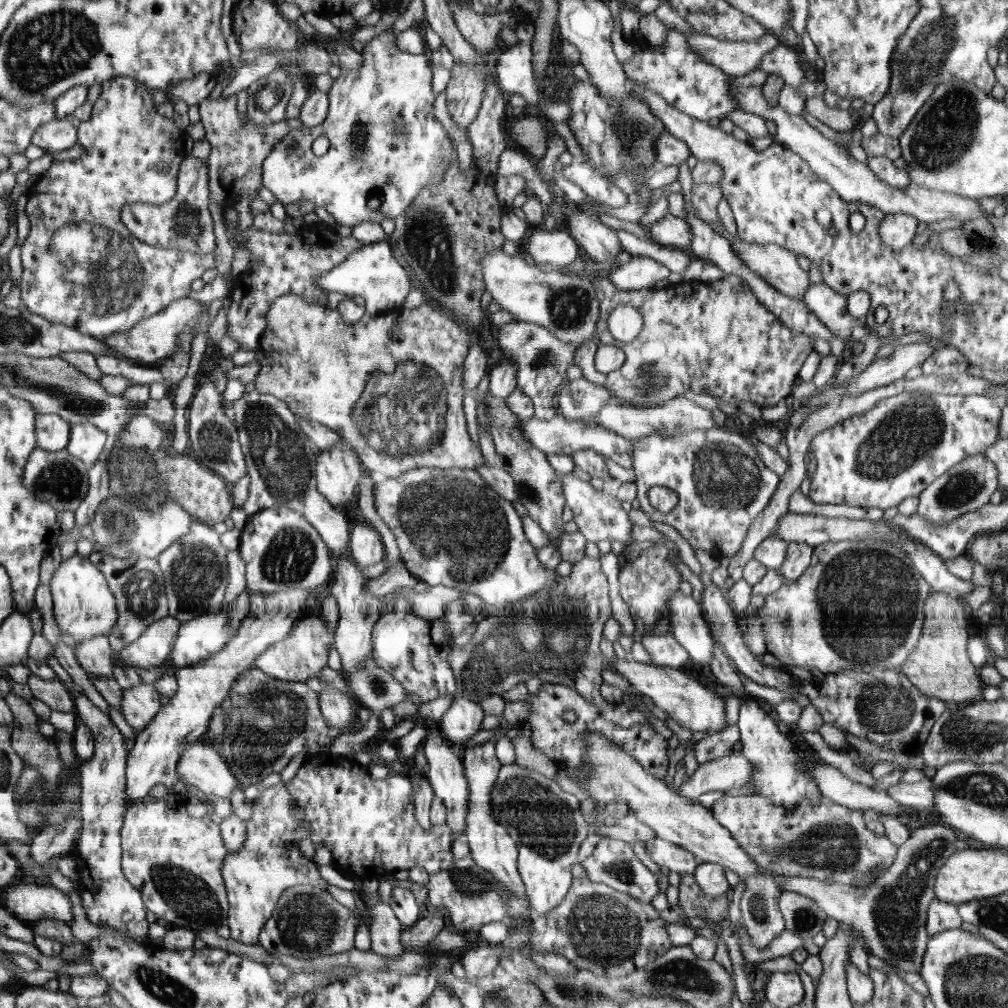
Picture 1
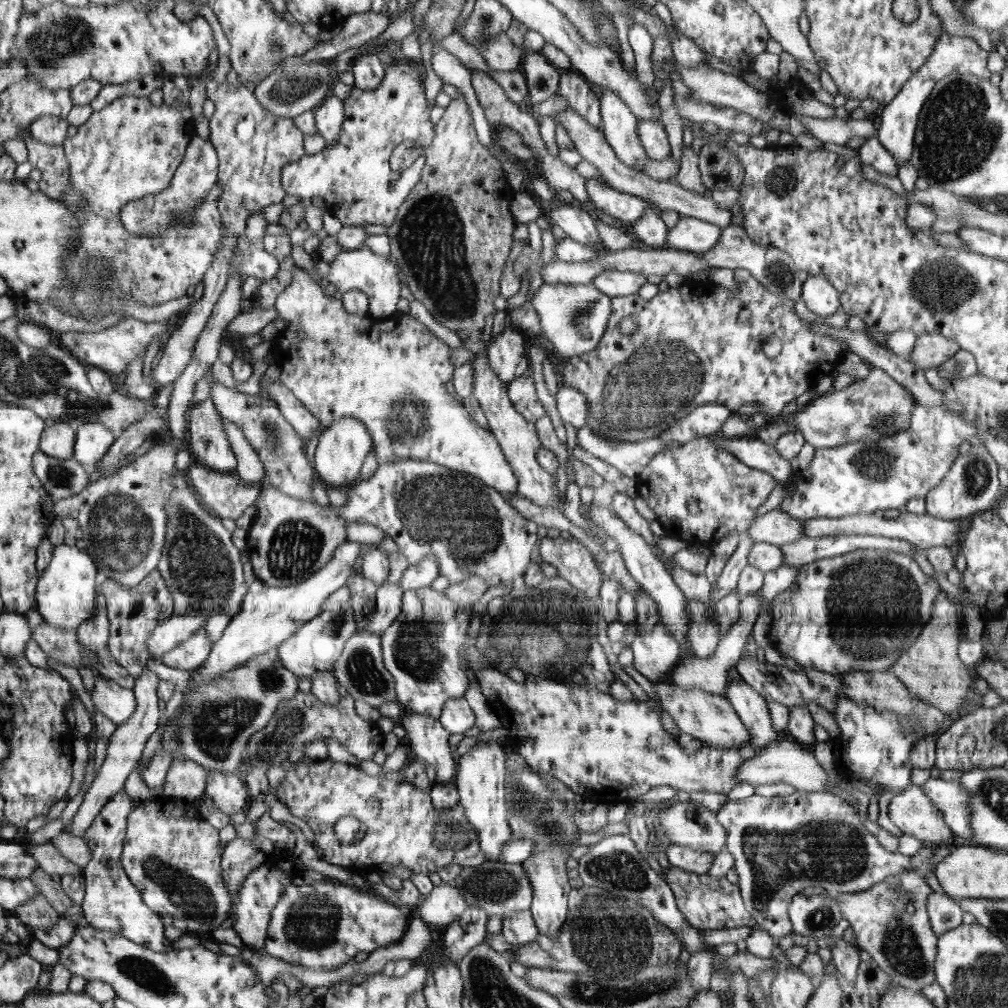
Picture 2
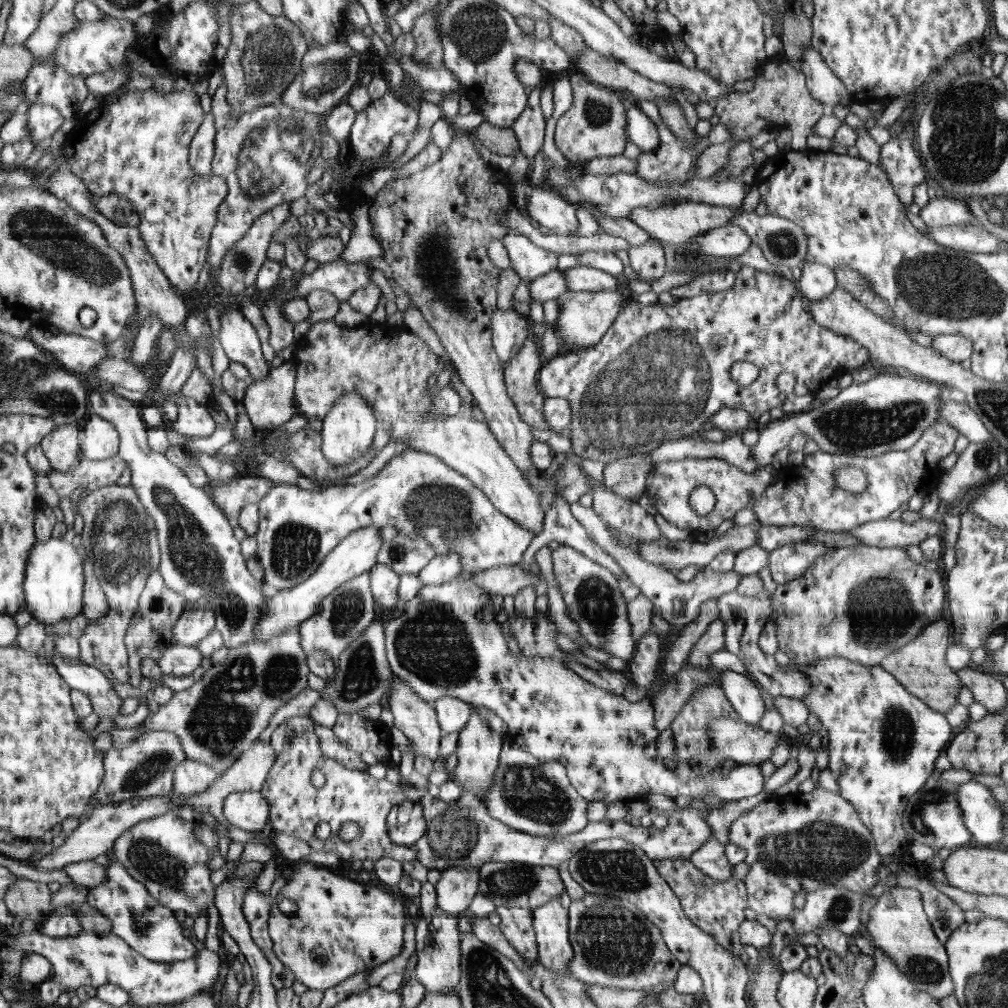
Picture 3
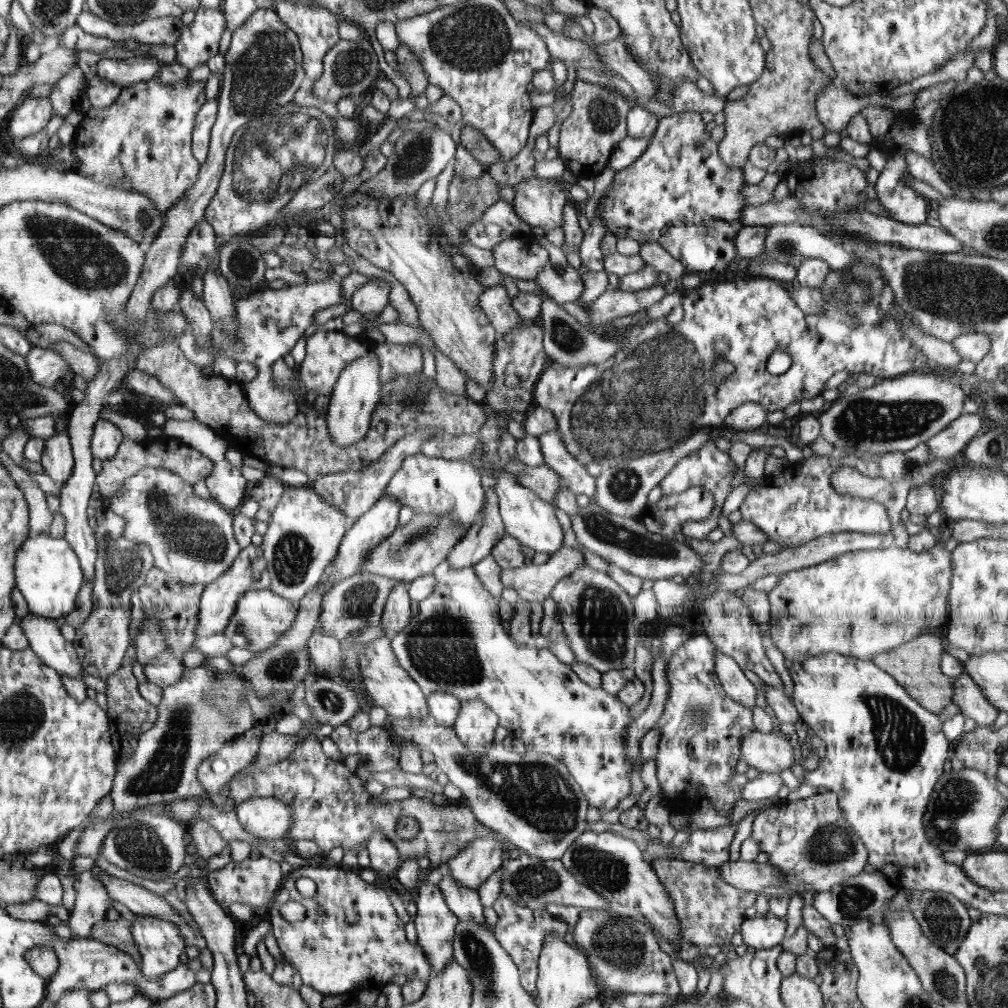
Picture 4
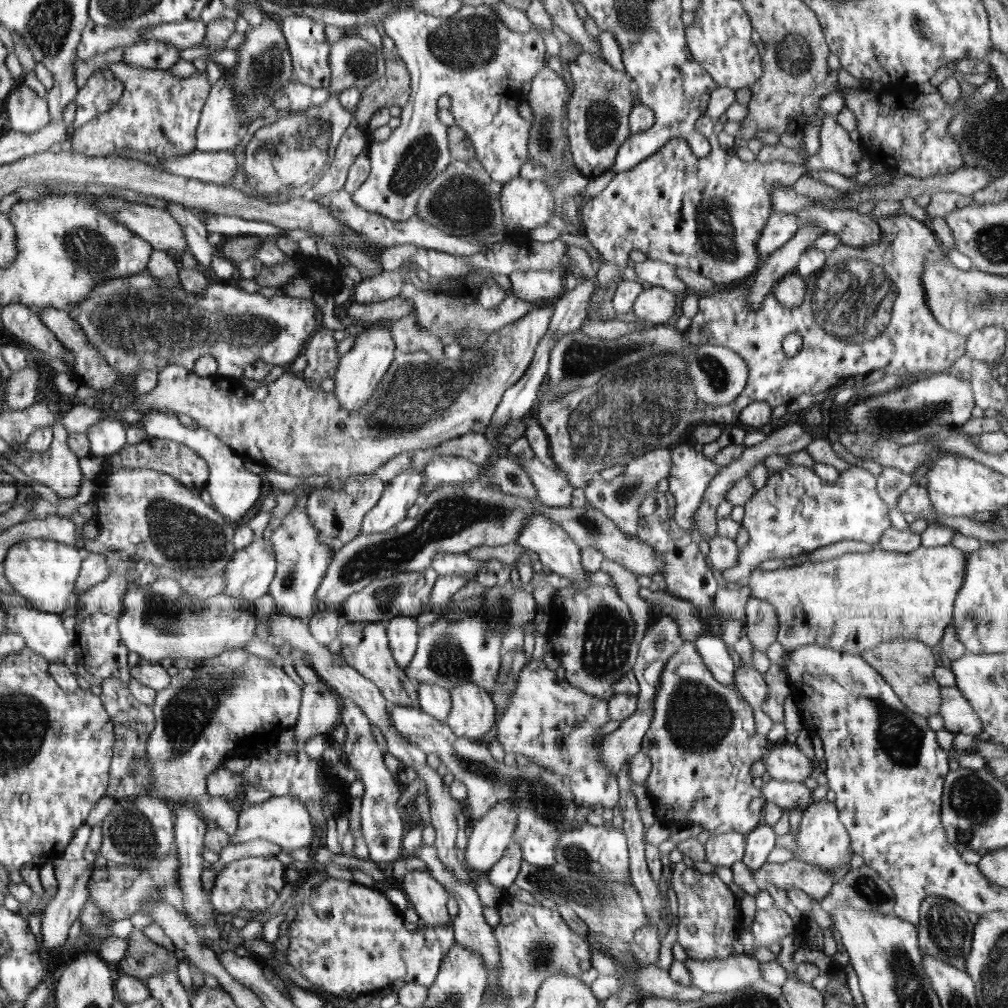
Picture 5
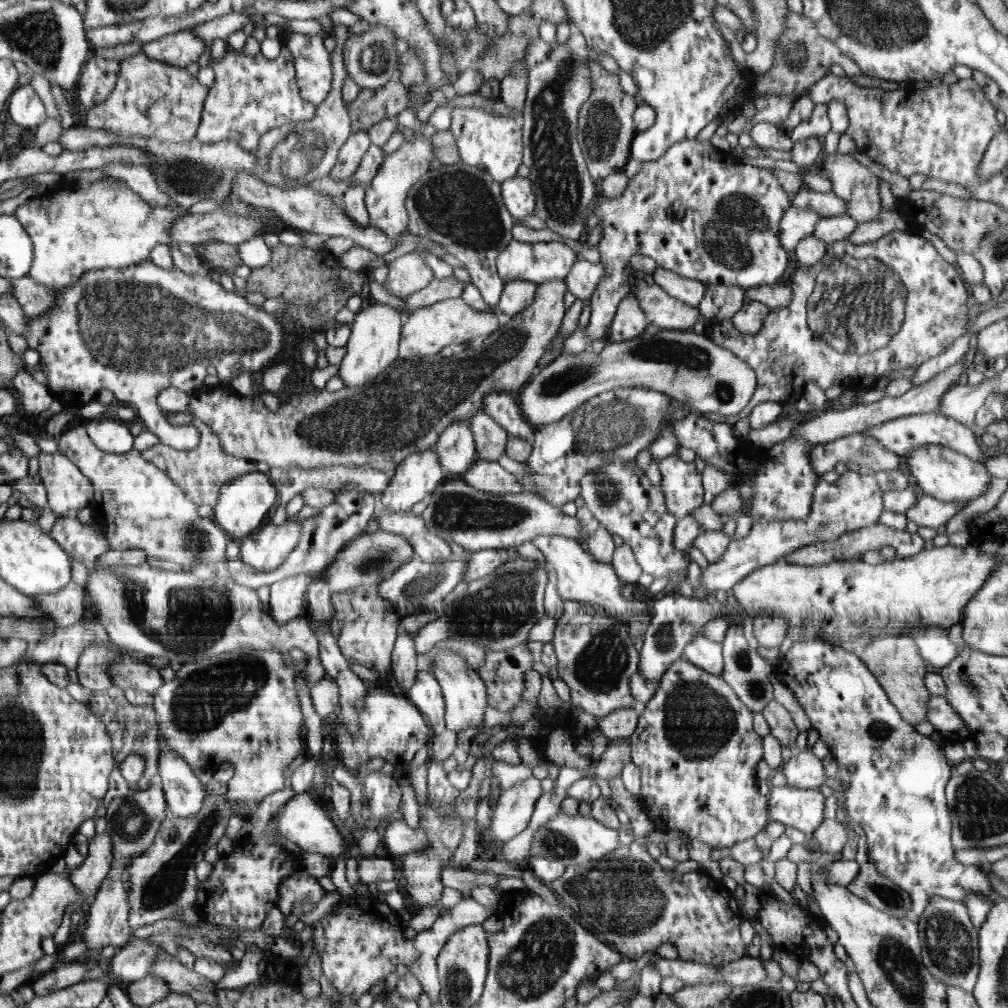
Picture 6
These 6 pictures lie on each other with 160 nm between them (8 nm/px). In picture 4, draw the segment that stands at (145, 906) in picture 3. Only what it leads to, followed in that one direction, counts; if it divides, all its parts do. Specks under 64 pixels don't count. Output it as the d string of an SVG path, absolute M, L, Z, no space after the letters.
M138 915L131 922L132 936L141 954L140 963L145 977L161 977L184 960L185 938L174 922Z

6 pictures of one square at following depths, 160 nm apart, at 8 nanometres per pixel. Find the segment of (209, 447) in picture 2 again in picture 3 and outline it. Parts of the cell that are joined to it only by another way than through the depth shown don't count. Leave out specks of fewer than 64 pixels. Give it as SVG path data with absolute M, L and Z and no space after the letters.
M180 390L177 394L169 394L166 400L178 404L178 420L167 422L167 429L188 437L207 438L218 428L208 411L209 408L200 405L195 399L184 397Z

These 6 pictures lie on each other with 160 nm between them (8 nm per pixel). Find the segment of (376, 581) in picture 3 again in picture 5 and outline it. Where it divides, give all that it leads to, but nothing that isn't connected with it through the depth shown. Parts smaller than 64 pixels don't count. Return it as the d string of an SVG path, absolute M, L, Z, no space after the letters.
M395 616L388 621L389 645L399 667L410 664L417 649L418 625L411 616Z

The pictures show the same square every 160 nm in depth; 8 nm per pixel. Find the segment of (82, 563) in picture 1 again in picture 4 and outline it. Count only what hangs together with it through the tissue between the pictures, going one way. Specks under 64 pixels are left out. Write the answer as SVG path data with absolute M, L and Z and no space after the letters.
M49 534L30 536L22 544L16 556L16 586L23 594L30 614L44 618L58 619L76 608L77 596L80 592L80 580L84 582L80 570L80 558L76 558L74 548L65 537L52 538Z

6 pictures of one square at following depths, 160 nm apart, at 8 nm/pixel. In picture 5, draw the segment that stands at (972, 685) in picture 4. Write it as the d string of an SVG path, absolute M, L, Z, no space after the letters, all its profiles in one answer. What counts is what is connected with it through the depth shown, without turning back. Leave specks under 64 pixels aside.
M956 685L941 687L941 699L939 714L945 720L944 728L955 735L960 733L978 735L983 730L983 724L977 712Z

